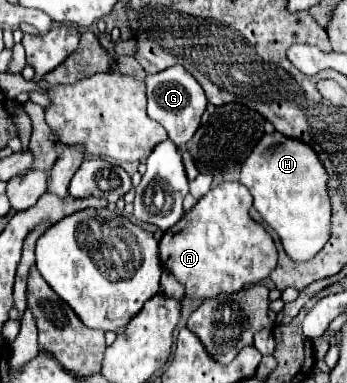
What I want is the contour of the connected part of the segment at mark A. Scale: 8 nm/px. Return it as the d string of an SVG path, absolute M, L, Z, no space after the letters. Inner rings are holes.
M239 182L211 188L159 242L163 266L185 284L187 296L205 300L257 284L277 266L277 248L269 232L249 216L251 194Z

